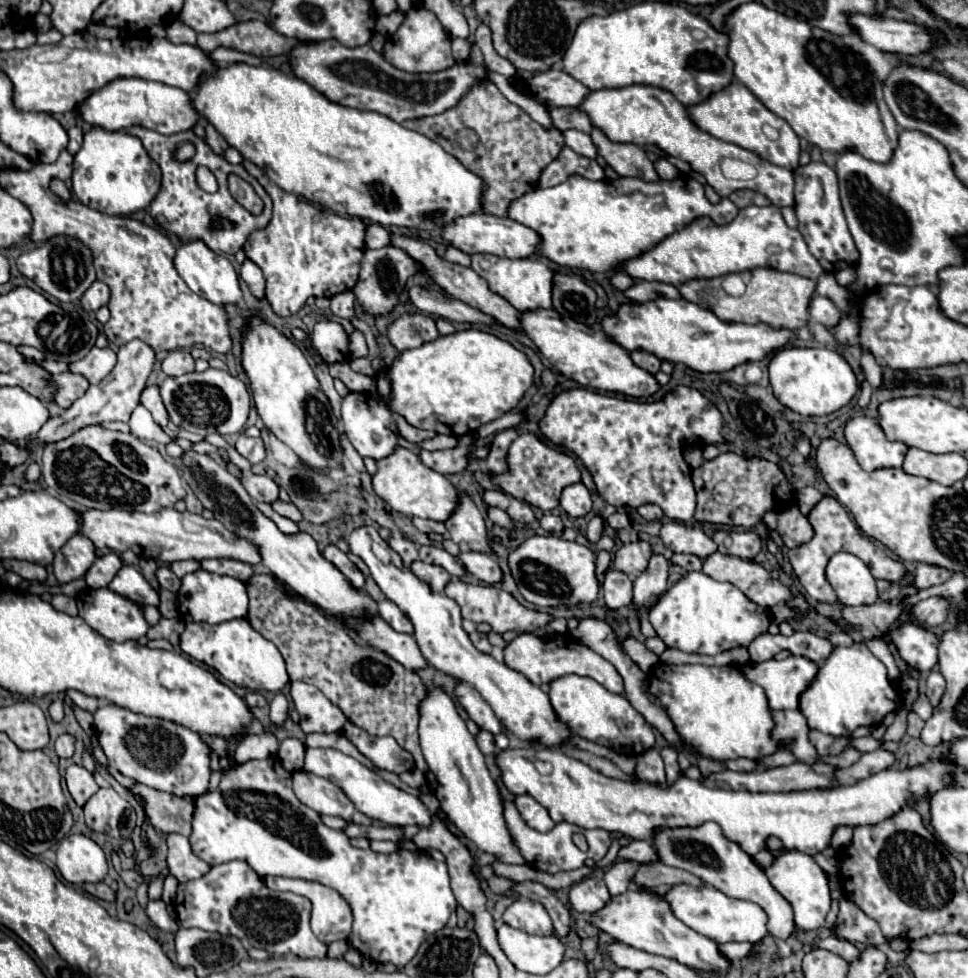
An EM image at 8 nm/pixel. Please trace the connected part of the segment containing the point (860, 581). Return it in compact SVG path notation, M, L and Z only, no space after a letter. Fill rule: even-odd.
M834 554L828 562L826 578L844 606L870 606L878 602L874 576L870 574L870 568L854 554Z

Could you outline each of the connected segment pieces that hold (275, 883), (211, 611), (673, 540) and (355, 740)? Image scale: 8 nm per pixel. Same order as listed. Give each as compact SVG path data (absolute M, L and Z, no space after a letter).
M264 878L270 890L290 890L294 894L306 896L312 902L312 932L318 940L330 944L334 940L346 940L352 930L352 910L348 902L330 886L308 880L294 878Z
M196 570L182 578L182 586L178 590L178 602L180 602L178 606L180 616L184 620L194 620L194 622L222 624L234 618L244 618L248 614L246 586L232 576L220 576L206 570Z
M664 522L660 530L662 542L672 550L672 552L684 552L684 554L694 554L698 558L708 558L710 554L718 552L716 542L704 534L704 530L686 526L682 522Z
M346 722L342 732L378 768L384 768L396 774L402 774L414 768L412 754L400 748L392 736L372 736L366 730L354 726L352 722Z

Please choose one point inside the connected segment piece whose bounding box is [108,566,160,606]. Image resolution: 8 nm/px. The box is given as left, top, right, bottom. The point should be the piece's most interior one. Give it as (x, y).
(129, 583)

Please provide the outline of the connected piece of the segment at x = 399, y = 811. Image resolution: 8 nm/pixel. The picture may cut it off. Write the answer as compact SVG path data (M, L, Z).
M308 748L306 750L304 770L312 772L316 776L322 776L322 778L334 782L336 786L340 786L344 790L344 794L354 802L354 806L362 814L366 814L366 816L370 816L374 820L380 820L380 822L390 824L390 826L400 826L400 828L404 828L404 826L430 828L432 826L432 814L418 796L410 796L410 794L402 792L400 788L388 784L376 772L372 772L364 764L360 764L356 758L352 758L352 756L348 756L348 754L340 752L340 750Z

